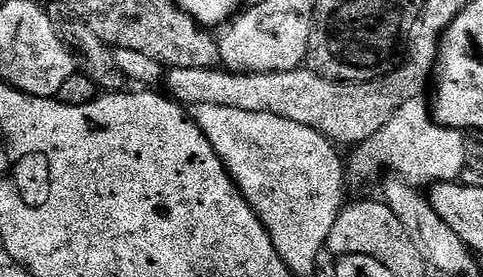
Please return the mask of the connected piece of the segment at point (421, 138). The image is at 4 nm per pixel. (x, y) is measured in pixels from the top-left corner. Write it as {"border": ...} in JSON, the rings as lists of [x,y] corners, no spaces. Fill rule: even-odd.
{"border":[[[424,95],[414,97],[414,101],[406,101],[406,105],[402,105],[402,109],[398,109],[398,113],[394,113],[394,117],[390,117],[390,121],[386,121],[386,125],[382,129],[378,129],[378,133],[374,133],[374,137],[370,137],[365,143],[359,144],[355,148],[356,151],[346,163],[346,171],[349,176],[352,175],[356,179],[372,179],[375,175],[383,176],[384,170],[389,167],[389,172],[395,173],[399,178],[413,185],[431,185],[433,183],[451,183],[461,178],[460,174],[466,171],[466,145],[464,144],[465,136],[461,134],[457,128],[443,127],[436,122],[434,118],[433,108],[430,106],[429,100]]]}

